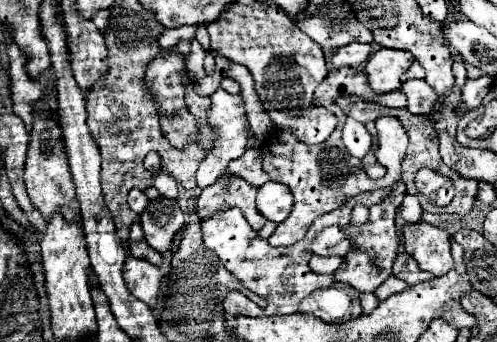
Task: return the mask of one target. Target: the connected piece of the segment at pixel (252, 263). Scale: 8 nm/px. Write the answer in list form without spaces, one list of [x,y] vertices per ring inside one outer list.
[[[379,189],[373,193],[361,193],[353,199],[349,199],[345,205],[341,205],[339,209],[319,217],[309,233],[305,235],[303,241],[295,243],[293,247],[287,247],[287,251],[283,255],[279,255],[267,241],[263,241],[247,223],[247,219],[241,215],[239,209],[227,209],[221,211],[219,215],[215,215],[215,219],[207,219],[201,223],[203,229],[203,241],[209,249],[213,249],[221,263],[225,265],[225,269],[229,269],[241,283],[245,289],[257,293],[259,297],[267,299],[269,307],[259,309],[255,303],[249,303],[245,295],[233,291],[227,295],[227,299],[223,301],[225,307],[225,317],[235,317],[235,315],[247,315],[247,317],[271,317],[271,315],[287,315],[287,313],[297,313],[297,307],[301,303],[303,297],[307,297],[309,293],[313,293],[319,287],[329,287],[333,285],[333,277],[331,275],[317,275],[309,269],[309,259],[311,255],[305,253],[305,247],[313,241],[313,237],[325,229],[327,225],[347,225],[347,221],[351,221],[351,211],[355,205],[365,205],[365,207],[373,207],[375,203],[381,203],[383,199],[387,199],[387,195],[391,193],[391,189]]]

